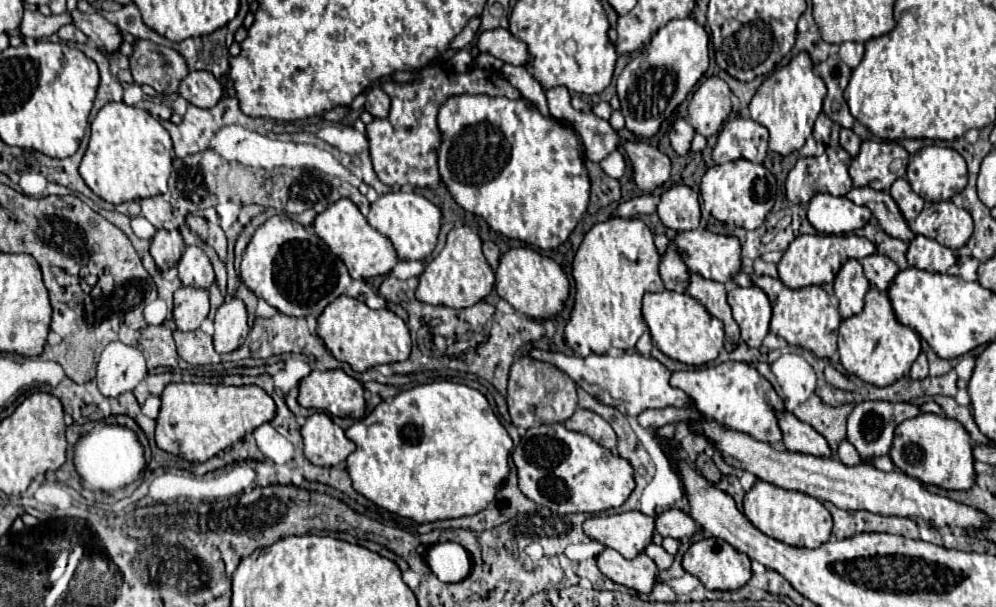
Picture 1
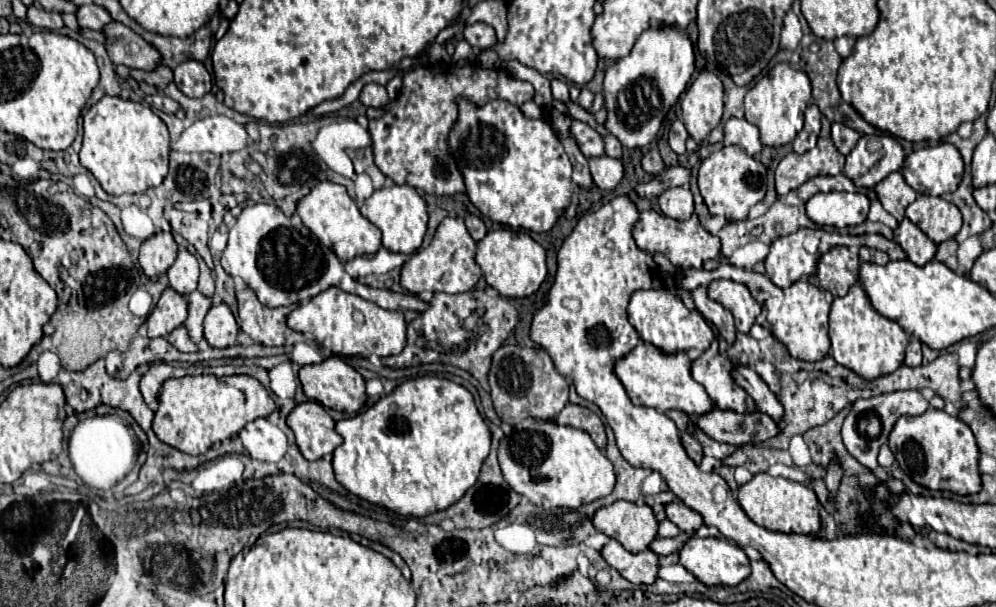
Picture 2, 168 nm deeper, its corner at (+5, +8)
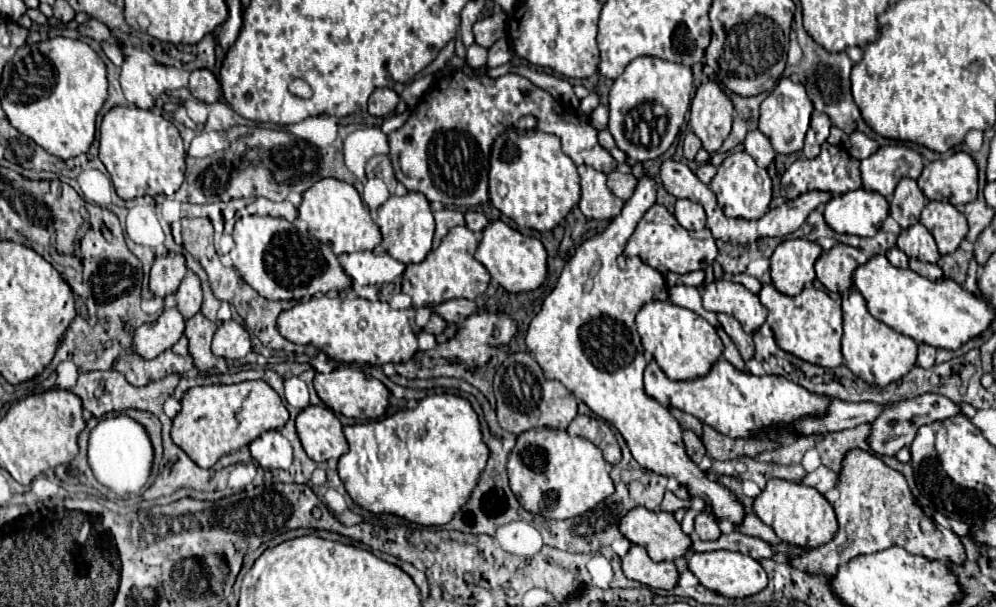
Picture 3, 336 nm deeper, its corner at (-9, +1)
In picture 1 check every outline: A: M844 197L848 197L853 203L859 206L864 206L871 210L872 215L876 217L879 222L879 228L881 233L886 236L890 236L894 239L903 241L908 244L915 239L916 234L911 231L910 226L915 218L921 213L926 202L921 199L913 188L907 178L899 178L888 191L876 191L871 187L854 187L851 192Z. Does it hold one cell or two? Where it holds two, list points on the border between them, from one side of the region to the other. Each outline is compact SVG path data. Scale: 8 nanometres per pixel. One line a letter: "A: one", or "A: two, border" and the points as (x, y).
A: two, border (889, 192), (899, 209), (909, 226)

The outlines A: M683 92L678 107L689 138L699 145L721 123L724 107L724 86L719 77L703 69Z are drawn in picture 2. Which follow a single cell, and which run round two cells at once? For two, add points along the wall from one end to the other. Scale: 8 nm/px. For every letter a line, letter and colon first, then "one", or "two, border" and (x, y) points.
A: one

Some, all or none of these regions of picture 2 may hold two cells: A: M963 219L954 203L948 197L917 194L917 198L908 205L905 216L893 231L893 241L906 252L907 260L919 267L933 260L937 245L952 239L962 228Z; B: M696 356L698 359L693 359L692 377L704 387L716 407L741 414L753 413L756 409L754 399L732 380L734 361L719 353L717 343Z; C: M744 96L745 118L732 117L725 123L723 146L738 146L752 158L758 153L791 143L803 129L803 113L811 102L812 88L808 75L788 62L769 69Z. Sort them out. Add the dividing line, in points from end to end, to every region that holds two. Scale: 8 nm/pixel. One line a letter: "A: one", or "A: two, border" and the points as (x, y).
A: two, border (905, 215), (921, 230), (936, 246)
B: one
C: two, border (745, 117), (756, 126), (759, 141), (765, 147)

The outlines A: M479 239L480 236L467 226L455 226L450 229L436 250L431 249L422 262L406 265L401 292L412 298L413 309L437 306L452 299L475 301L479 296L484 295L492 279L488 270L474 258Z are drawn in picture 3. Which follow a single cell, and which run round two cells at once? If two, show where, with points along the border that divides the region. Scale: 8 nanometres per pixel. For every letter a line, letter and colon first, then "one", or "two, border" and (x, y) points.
A: one

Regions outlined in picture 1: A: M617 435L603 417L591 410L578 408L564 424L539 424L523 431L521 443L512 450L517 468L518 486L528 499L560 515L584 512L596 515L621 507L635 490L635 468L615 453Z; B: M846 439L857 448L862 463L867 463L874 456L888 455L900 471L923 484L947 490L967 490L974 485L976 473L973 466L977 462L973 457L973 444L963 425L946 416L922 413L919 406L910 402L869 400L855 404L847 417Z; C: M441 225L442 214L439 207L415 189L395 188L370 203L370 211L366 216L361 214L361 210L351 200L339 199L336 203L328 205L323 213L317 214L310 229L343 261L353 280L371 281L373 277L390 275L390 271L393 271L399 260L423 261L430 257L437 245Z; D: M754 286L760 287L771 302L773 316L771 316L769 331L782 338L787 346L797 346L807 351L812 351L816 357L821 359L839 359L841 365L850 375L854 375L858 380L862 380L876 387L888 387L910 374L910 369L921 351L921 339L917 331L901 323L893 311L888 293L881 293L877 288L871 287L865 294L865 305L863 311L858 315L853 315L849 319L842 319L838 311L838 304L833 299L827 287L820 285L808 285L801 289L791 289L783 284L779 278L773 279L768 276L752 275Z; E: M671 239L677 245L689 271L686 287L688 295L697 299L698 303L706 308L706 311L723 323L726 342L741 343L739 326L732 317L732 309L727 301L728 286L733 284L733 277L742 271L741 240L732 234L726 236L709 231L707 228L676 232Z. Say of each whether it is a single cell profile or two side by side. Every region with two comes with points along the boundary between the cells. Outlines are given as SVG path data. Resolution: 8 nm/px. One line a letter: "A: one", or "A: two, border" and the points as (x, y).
A: two, border (563, 424), (570, 430), (582, 432), (614, 451)
B: two, border (919, 411), (915, 416), (906, 418), (893, 431), (888, 454)
C: two, border (366, 216), (366, 220), (390, 240), (399, 259)
D: two, border (842, 319), (837, 331), (837, 356)
E: two, border (689, 272), (696, 272), (707, 278), (722, 282), (727, 286)

